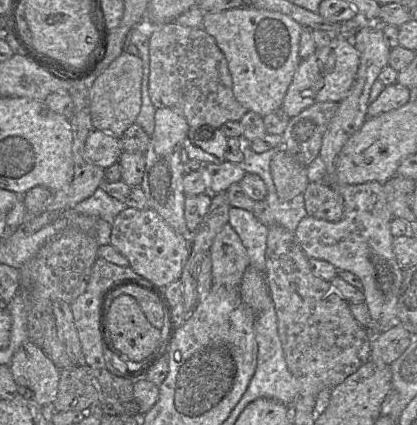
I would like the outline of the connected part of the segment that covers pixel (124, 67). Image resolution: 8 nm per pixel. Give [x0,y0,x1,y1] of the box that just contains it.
[89,51,143,137]

